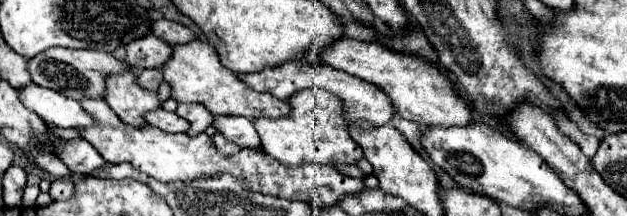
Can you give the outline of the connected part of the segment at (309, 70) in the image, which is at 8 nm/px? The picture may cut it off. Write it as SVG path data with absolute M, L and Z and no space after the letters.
M289 61L289 63L277 65L277 67L265 67L257 73L249 73L249 75L237 73L237 77L243 83L247 83L251 89L261 91L261 93L271 93L273 97L279 97L279 99L289 99L295 91L307 89L307 87L323 87L343 101L345 117L349 123L369 121L371 125L383 125L383 123L389 123L395 113L391 103L387 103L387 97L383 95L383 91L379 91L375 85L361 81L357 77L351 77L345 71L331 69L327 65L309 65L309 63L291 63Z

